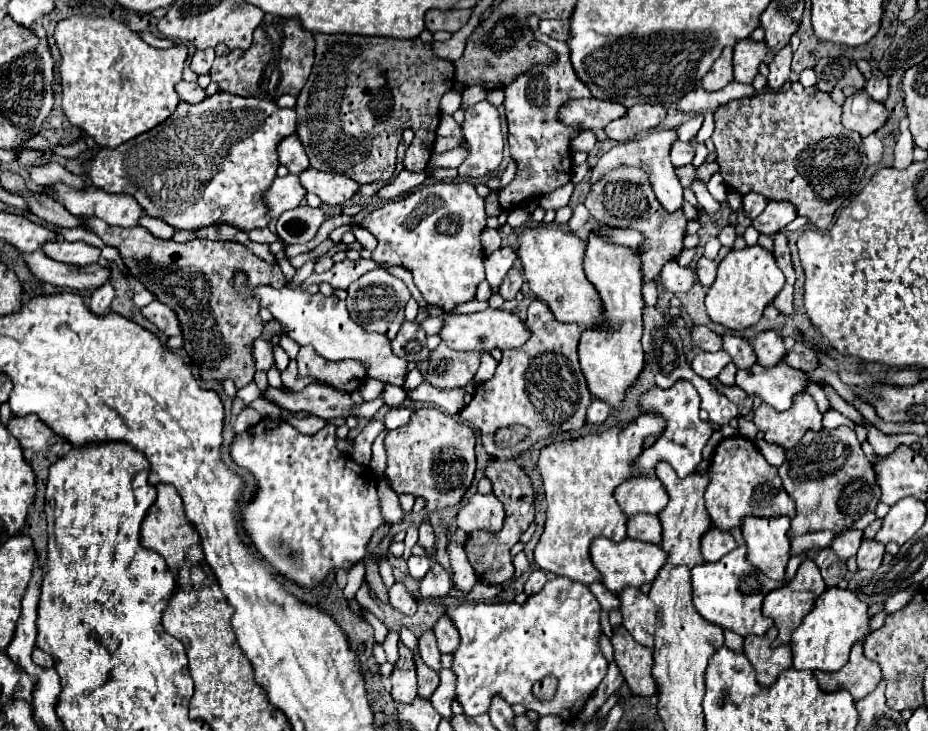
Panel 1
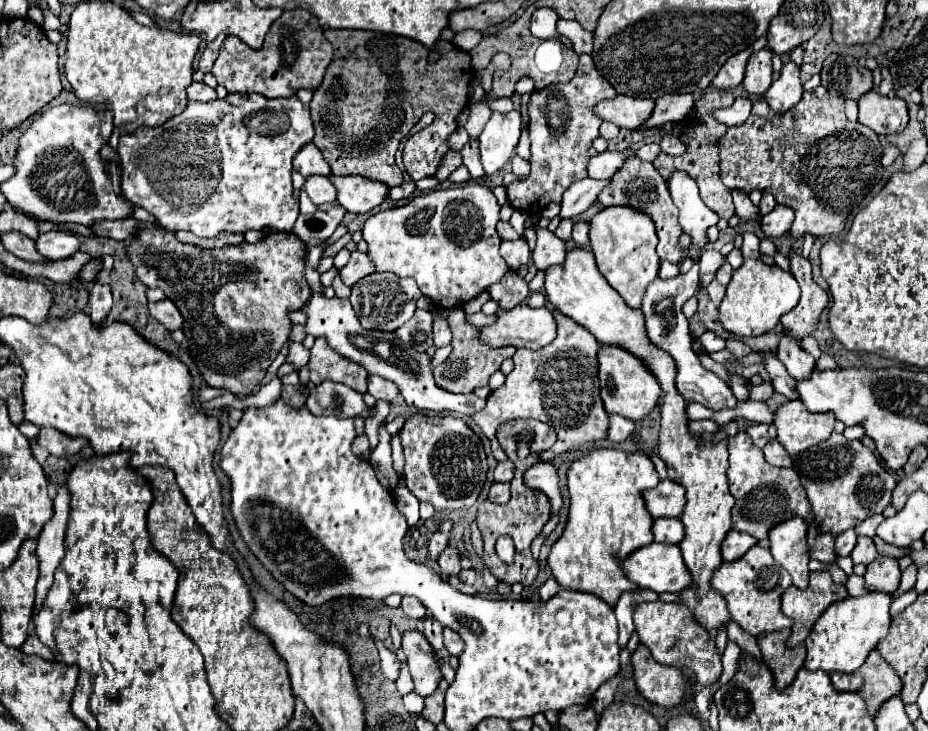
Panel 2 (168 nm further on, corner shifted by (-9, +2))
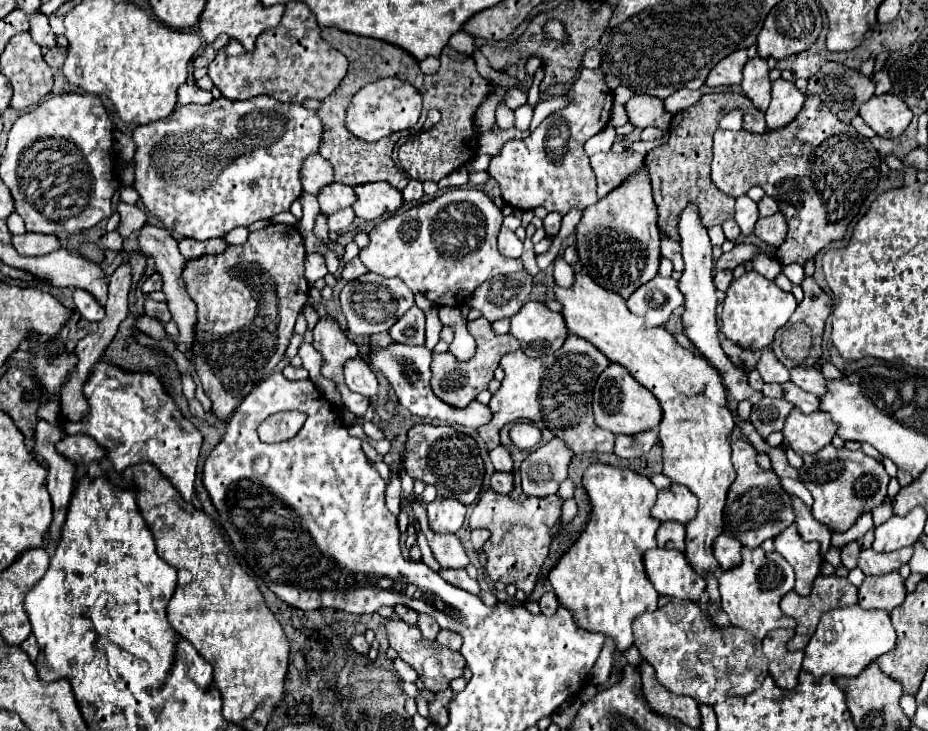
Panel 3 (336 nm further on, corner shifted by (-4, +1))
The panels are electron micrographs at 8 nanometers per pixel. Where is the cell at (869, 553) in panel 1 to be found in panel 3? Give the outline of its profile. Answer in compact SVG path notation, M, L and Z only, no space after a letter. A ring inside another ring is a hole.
M898 573L884 577L866 577L858 589L858 597L862 609L884 609L890 613L894 607L902 605L906 587Z

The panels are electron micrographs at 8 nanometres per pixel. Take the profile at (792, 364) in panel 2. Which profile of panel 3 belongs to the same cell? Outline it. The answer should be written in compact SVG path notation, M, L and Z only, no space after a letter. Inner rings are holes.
M796 369L790 371L792 375L792 383L796 383L798 387L802 387L808 393L814 395L824 395L826 393L826 379L818 369Z

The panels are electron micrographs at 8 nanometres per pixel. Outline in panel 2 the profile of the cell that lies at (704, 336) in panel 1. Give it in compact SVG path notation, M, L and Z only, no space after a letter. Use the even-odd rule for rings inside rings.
M727 338L727 340L725 340L725 348L727 348L733 356L737 356L737 358L741 358L741 356L745 356L745 354L751 352L751 348L749 348L747 344L743 344L741 340L737 340L737 338Z

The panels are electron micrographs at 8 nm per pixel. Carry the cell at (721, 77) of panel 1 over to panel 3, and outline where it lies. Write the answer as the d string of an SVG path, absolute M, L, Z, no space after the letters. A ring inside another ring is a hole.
M734 51L728 57L724 57L720 63L716 63L706 79L708 87L722 87L722 85L740 85L742 81L742 69L748 61L746 51Z

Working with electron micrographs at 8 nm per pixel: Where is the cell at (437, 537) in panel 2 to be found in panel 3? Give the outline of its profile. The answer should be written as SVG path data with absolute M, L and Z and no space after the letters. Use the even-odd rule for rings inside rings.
M436 497L432 503L426 505L426 509L428 509L430 527L436 533L456 533L458 521L460 521L460 527L464 525L466 505L456 501L456 499Z

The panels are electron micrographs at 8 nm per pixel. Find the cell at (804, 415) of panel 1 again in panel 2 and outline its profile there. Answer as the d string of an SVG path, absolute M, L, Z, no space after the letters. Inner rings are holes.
M787 400L777 406L773 424L777 428L777 440L791 456L795 456L815 442L829 438L833 432L835 416L833 412L811 414L805 410L805 406L801 406L799 400Z

